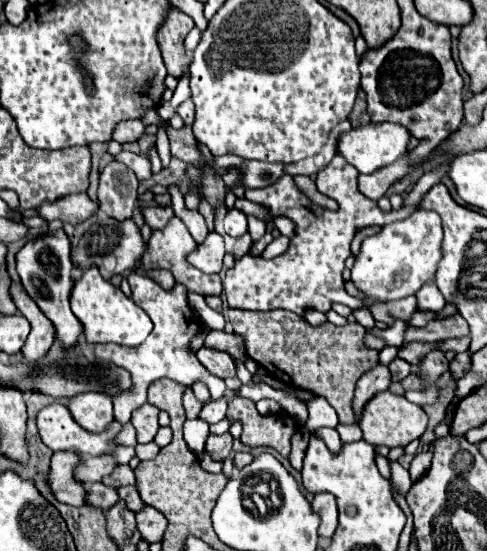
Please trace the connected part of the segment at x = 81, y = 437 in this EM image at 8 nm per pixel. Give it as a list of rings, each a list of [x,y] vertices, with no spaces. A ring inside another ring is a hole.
[[[52,402],[52,404],[48,404],[46,408],[42,408],[42,412],[38,412],[38,416],[36,416],[36,424],[38,424],[38,432],[40,432],[40,438],[42,438],[42,442],[48,446],[48,448],[52,448],[52,450],[76,450],[76,452],[80,452],[80,454],[84,454],[84,456],[100,456],[100,452],[108,452],[108,450],[112,450],[114,448],[114,436],[120,432],[120,424],[114,420],[104,432],[100,432],[100,434],[90,434],[88,430],[84,430],[82,426],[78,426],[76,422],[74,422],[74,418],[70,416],[70,412],[68,412],[68,408],[64,406],[64,404],[60,404],[60,402]]]

